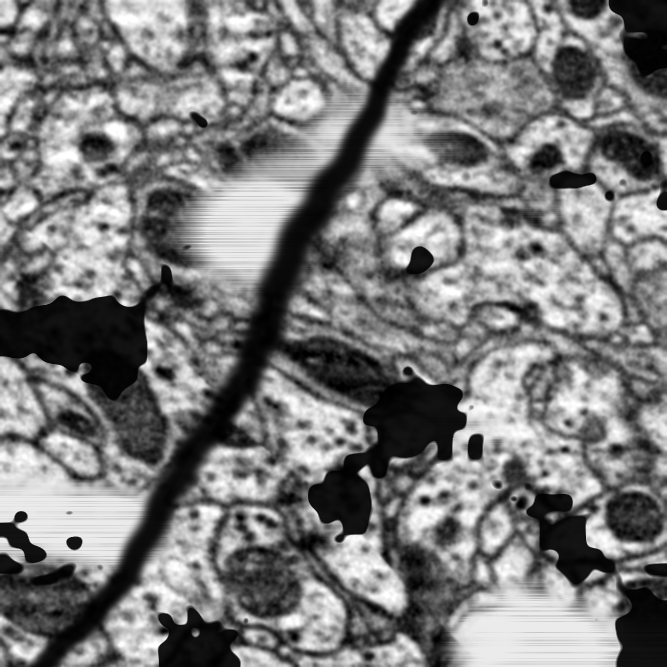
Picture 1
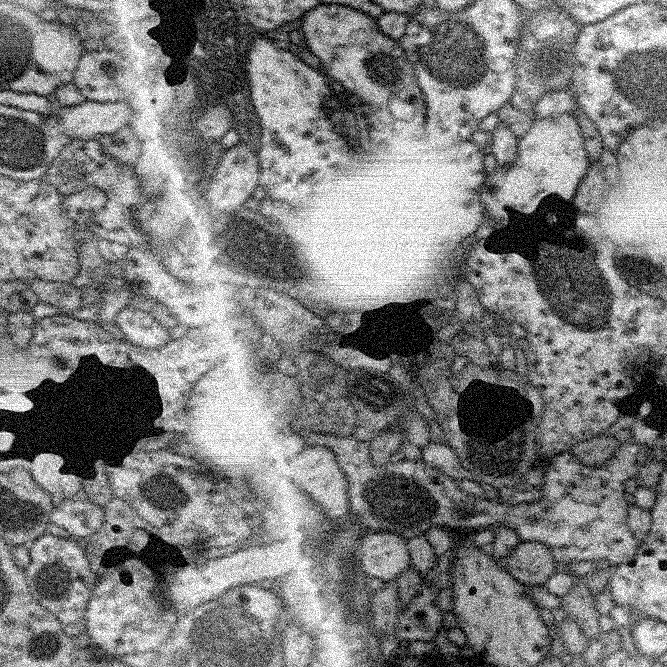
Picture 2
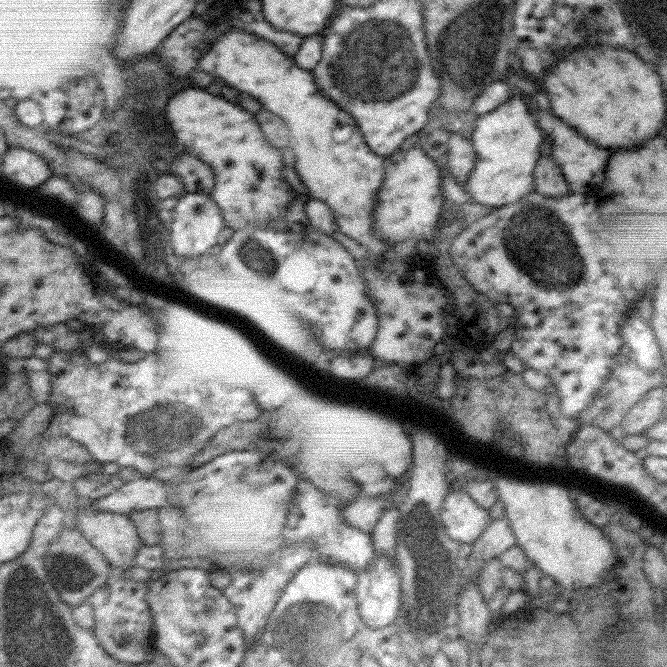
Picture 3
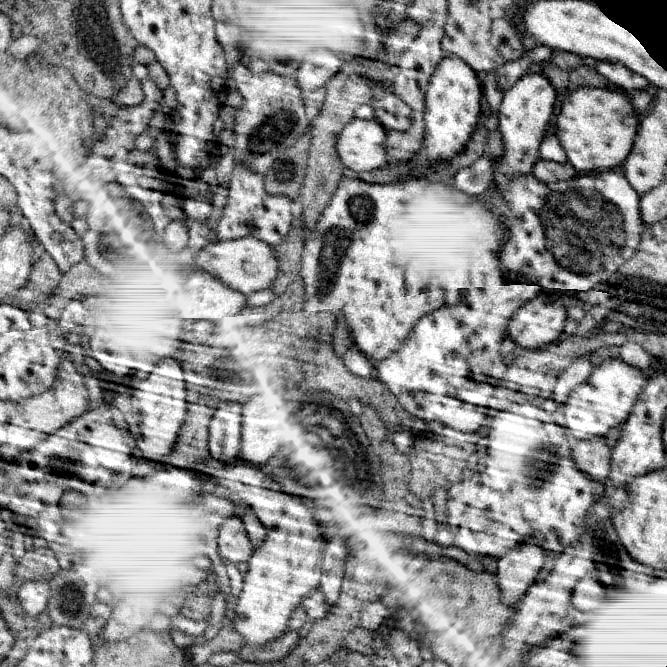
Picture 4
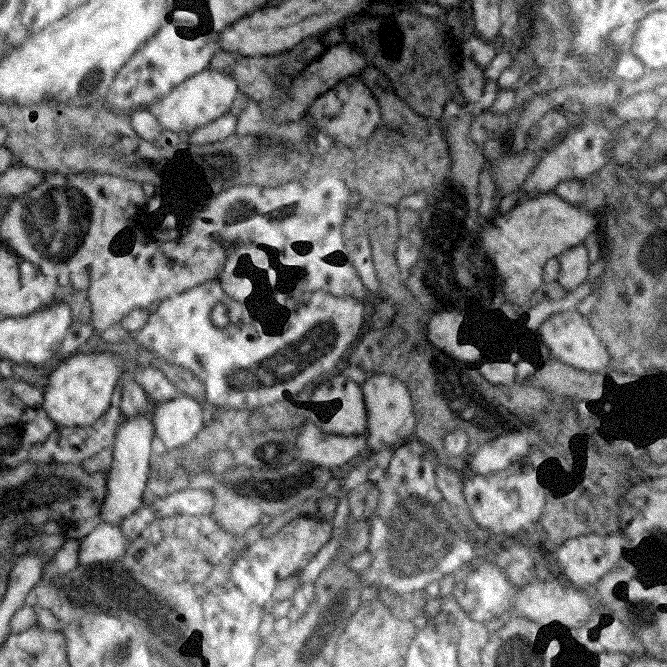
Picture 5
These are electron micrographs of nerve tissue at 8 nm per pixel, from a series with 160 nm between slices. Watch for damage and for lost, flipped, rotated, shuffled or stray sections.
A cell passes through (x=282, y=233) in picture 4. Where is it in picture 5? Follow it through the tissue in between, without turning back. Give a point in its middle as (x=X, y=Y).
(x=315, y=447)

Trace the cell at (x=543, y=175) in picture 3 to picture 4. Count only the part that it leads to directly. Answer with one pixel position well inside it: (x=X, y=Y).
(x=593, y=456)

